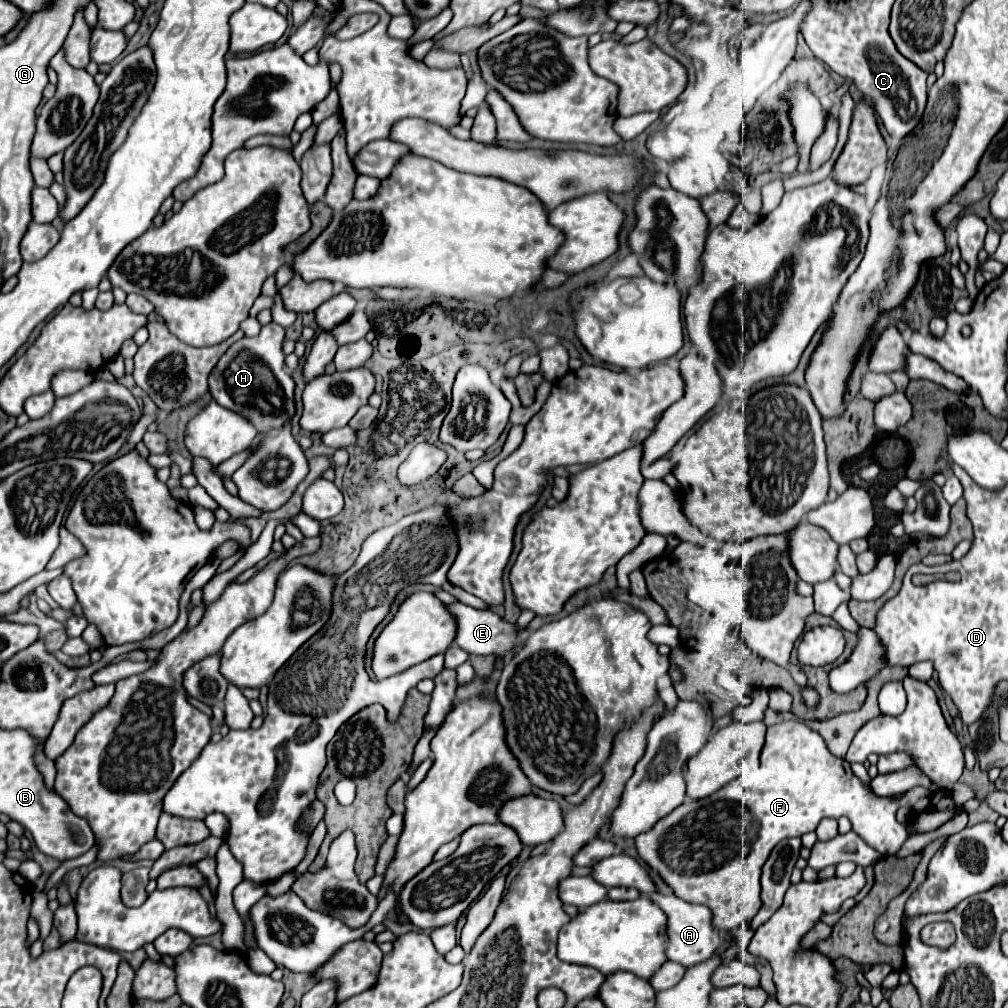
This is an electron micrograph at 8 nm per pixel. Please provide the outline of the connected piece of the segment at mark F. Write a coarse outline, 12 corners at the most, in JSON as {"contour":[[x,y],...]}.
{"contour":[[800,720],[768,726],[740,800],[686,800],[638,856],[726,934],[762,906],[780,840],[846,816],[882,856],[908,838]]}

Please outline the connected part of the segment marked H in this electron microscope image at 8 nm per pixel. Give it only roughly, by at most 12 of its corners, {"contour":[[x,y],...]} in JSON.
{"contour":[[284,328],[232,344],[208,378],[258,436],[296,414]]}

